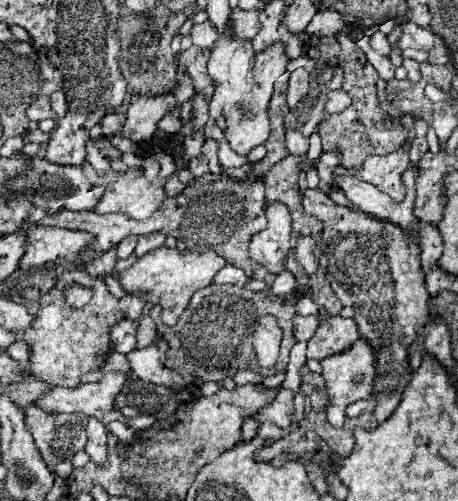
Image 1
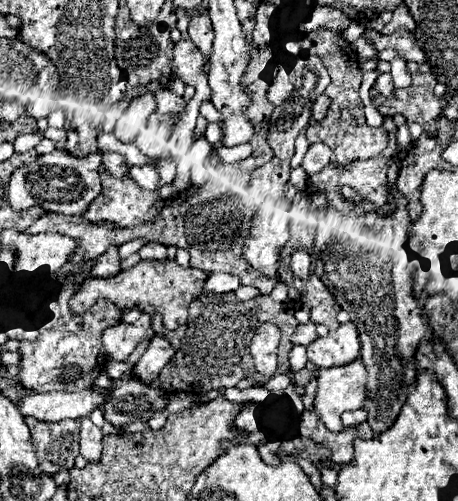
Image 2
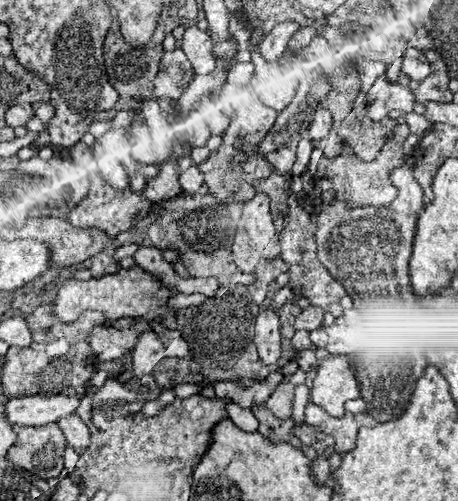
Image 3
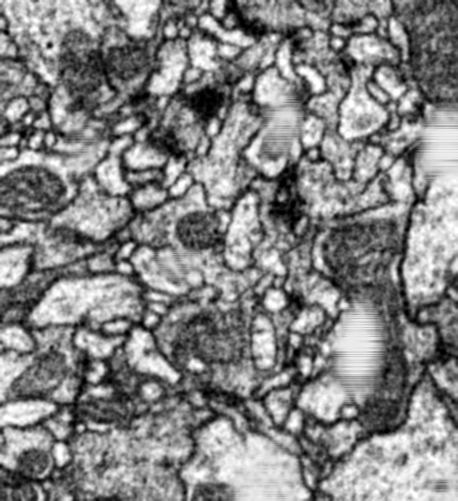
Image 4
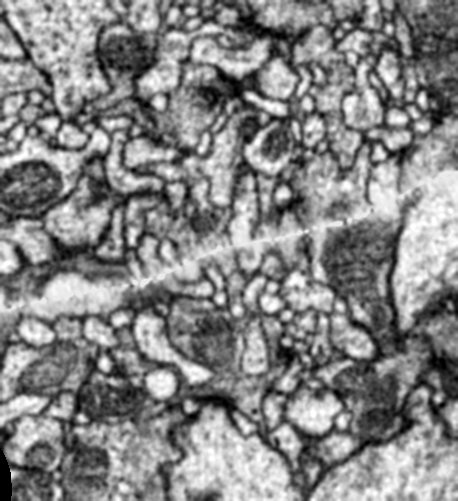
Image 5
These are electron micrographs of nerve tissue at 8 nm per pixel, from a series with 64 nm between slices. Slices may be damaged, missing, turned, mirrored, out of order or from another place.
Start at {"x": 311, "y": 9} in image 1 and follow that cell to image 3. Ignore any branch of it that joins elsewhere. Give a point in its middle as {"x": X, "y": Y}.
{"x": 277, "y": 44}

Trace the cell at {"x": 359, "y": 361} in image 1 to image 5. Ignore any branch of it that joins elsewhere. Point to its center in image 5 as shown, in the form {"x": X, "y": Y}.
{"x": 311, "y": 412}

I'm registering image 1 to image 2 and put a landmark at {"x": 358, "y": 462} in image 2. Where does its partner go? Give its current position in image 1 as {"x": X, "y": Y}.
{"x": 358, "y": 456}

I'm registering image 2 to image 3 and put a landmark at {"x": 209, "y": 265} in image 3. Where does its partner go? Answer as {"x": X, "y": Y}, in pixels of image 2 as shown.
{"x": 217, "y": 261}

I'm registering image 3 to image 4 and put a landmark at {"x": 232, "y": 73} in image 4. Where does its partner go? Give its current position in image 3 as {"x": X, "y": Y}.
{"x": 230, "y": 79}

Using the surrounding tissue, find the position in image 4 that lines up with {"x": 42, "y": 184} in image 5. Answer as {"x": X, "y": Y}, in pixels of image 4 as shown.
{"x": 37, "y": 189}

